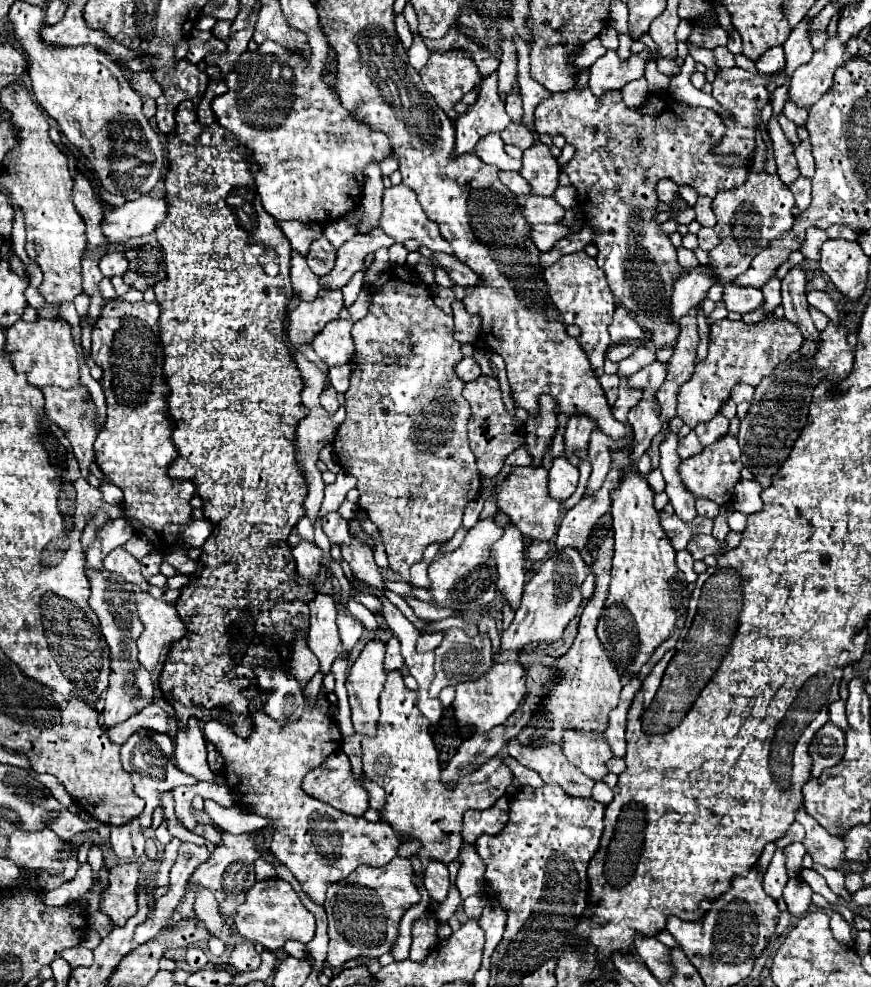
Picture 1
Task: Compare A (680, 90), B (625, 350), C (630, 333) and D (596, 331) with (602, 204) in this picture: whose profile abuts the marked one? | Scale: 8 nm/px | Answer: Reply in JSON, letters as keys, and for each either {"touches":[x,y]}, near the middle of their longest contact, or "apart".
{"A":{"touches":[693,106]},"B":{"touches":[652,334]},"C":{"touches":[635,314]},"D":{"touches":[607,281]}}

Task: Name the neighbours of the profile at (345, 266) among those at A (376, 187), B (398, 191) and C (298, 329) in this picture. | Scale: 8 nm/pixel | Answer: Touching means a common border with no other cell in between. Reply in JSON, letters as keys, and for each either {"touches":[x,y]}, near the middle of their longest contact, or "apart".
{"A":{"touches":[366,231]},"B":{"touches":[386,233]},"C":{"touches":[330,287]}}

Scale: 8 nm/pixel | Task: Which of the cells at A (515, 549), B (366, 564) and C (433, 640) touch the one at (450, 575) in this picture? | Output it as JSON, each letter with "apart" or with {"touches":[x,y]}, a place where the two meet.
{"A":{"touches":[495,562]},"B":"apart","C":"apart"}

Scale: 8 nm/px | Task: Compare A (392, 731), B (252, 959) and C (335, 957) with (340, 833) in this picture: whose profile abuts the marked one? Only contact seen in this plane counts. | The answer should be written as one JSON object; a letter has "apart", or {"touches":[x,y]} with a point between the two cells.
{"A":{"touches":[392,828]},"B":"apart","C":{"touches":[353,871]}}

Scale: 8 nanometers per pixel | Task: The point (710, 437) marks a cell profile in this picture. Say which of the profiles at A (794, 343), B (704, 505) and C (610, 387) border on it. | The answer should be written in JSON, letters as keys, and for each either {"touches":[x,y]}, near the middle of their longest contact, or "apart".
{"A":{"touches":[706,421]},"B":"apart","C":"apart"}

